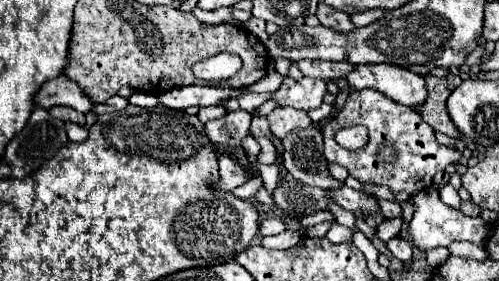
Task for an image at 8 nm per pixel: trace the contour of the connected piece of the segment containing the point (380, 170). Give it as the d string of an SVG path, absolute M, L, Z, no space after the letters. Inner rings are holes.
M372 89L350 91L344 109L338 113L336 119L326 123L326 127L322 129L322 135L324 135L324 157L328 159L328 163L340 163L360 183L388 185L392 189L392 193L398 193L398 191L414 193L414 191L430 187L432 177L438 171L442 171L446 165L450 165L462 157L462 153L458 149L440 145L436 141L434 129L420 117L420 113L416 109L404 107L404 105L388 99L384 93L372 91ZM352 125L364 125L368 129L368 137L370 137L368 143L356 151L340 147L334 139L336 131L340 131L344 127L352 127ZM382 143L392 143L396 147L398 157L392 163L380 163L376 159L376 149Z

